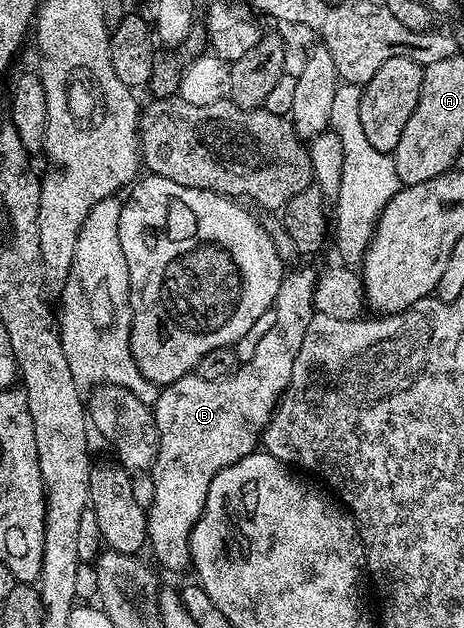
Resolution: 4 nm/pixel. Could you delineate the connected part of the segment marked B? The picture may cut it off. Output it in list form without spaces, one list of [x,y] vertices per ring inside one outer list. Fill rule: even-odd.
[[[294,269],[285,274],[280,283],[280,291],[276,291],[276,299],[274,300],[273,311],[276,320],[272,322],[272,331],[268,331],[268,335],[264,335],[264,339],[260,339],[260,343],[256,347],[256,355],[252,355],[252,359],[241,362],[236,372],[230,377],[224,379],[204,379],[197,375],[187,375],[176,379],[171,385],[165,386],[157,394],[156,400],[152,405],[154,414],[154,422],[158,428],[158,454],[154,460],[154,468],[152,476],[154,476],[154,486],[151,487],[150,505],[148,501],[148,512],[146,515],[146,536],[148,538],[149,552],[154,552],[154,557],[166,569],[186,569],[191,568],[190,564],[190,532],[194,530],[194,525],[200,519],[200,515],[204,511],[204,503],[208,495],[208,487],[212,483],[212,479],[221,469],[232,467],[232,463],[236,463],[240,459],[244,459],[248,454],[255,452],[259,448],[262,430],[270,421],[270,416],[274,414],[278,407],[278,402],[282,399],[282,392],[288,387],[288,383],[292,379],[292,363],[296,359],[296,355],[300,355],[300,343],[304,343],[304,335],[308,332],[308,323],[312,323],[314,318],[314,282],[316,280],[315,270],[310,269]]]

